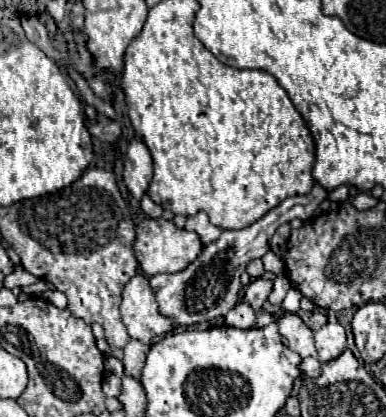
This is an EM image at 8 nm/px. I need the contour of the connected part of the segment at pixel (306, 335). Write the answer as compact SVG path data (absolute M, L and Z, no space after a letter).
M285 313L279 319L279 333L283 337L283 343L295 353L299 353L303 359L317 357L317 349L313 343L313 331L301 321L299 315Z

